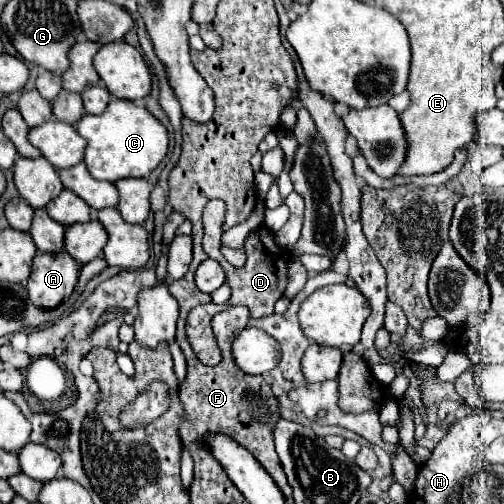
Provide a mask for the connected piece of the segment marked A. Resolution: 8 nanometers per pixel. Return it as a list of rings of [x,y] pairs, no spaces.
[[[65,250],[57,254],[37,254],[29,276],[29,296],[35,306],[57,308],[67,302],[77,286],[81,264],[67,256]]]

